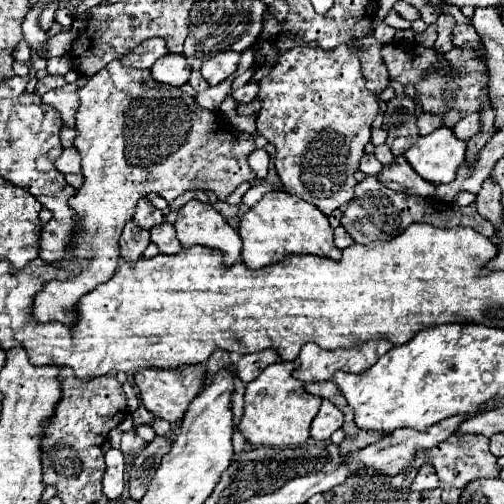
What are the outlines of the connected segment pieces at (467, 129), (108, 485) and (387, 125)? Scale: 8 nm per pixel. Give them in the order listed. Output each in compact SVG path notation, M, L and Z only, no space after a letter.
M468 114L454 126L454 136L460 140L470 140L480 130L480 114Z
M110 448L106 452L106 472L102 480L102 490L108 500L118 500L124 490L124 456L120 450Z
M392 98L384 114L382 130L388 134L386 144L394 156L402 156L420 136L416 126L416 112L412 98Z

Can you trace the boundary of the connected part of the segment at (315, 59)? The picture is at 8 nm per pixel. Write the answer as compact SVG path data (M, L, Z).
M318 44L292 48L276 62L270 74L260 80L258 98L262 102L262 110L256 116L256 126L258 134L276 146L274 166L284 192L300 196L326 216L354 198L354 172L364 156L364 146L370 142L372 120L378 114L378 98L366 90L364 82L360 58L346 44L334 50L322 50Z

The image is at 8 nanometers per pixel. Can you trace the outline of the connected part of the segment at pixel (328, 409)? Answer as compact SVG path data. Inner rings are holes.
M324 400L322 402L322 408L320 412L316 414L314 422L312 422L312 428L310 428L310 436L314 440L328 440L332 436L332 432L336 432L338 428L342 428L342 412L330 402L330 400Z

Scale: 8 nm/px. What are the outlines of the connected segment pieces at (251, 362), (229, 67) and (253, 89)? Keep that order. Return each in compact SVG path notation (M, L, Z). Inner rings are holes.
M264 350L264 352L256 352L256 354L250 354L250 356L242 356L236 364L234 364L234 370L236 370L236 376L242 380L242 382L250 382L254 378L258 378L258 374L270 366L278 362L278 352L276 350Z
M222 52L210 60L204 62L202 74L208 80L210 86L220 84L228 76L232 76L240 66L240 54L238 52Z
M248 82L246 86L242 86L242 88L238 88L238 90L232 92L232 96L234 96L240 104L252 102L252 100L256 98L256 94L258 94L258 84L256 84L256 82Z

